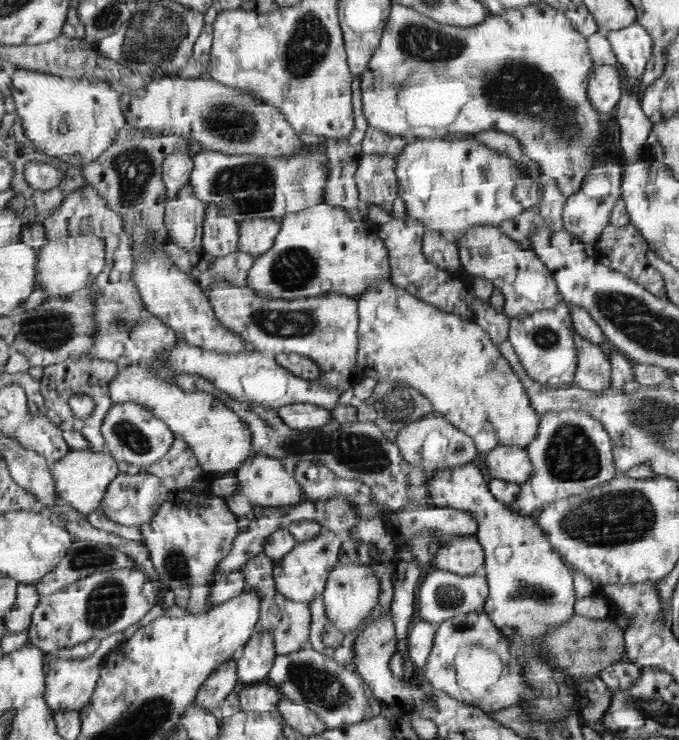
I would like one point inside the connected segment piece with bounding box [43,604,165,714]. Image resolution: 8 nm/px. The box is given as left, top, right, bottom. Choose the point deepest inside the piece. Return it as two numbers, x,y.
71,683

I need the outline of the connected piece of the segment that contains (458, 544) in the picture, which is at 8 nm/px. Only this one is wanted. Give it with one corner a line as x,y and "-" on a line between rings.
454,537
443,544
430,563
439,570
469,576
485,566
485,555
484,545
477,538

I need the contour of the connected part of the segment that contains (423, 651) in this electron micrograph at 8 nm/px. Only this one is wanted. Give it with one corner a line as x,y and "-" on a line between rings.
421,620
412,626
409,632
409,657
419,670
427,666
436,644
436,636
437,626
433,623

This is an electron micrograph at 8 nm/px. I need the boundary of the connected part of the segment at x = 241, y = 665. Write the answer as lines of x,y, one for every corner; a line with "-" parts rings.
269,629
255,632
237,657
239,686
265,681
276,663
277,656
275,635

